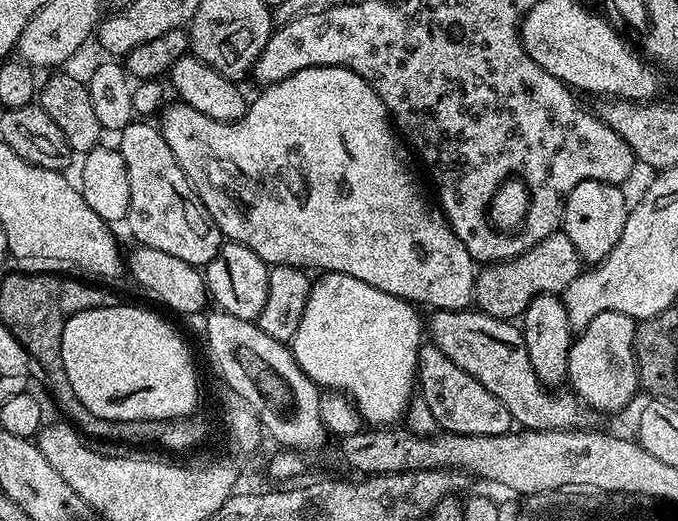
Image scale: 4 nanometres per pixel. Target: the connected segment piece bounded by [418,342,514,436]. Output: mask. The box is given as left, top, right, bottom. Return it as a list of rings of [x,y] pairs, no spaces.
[[[428,342],[418,353],[418,392],[424,395],[422,404],[429,408],[431,419],[441,424],[445,433],[458,435],[502,435],[513,427],[510,410],[482,386],[466,370],[442,355],[435,344]]]

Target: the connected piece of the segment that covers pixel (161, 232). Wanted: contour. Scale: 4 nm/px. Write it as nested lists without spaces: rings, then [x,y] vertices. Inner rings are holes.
[[[133,122],[120,129],[118,150],[126,162],[126,178],[130,178],[130,202],[126,227],[132,231],[137,245],[174,254],[182,262],[206,266],[216,257],[222,233],[214,218],[192,189],[182,166],[174,158],[166,138],[155,123]]]

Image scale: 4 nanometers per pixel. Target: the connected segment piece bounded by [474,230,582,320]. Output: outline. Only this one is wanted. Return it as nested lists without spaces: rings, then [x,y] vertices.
[[[557,230],[515,257],[485,265],[477,273],[474,298],[481,311],[490,313],[492,317],[514,320],[523,315],[534,295],[541,295],[546,291],[554,294],[563,293],[564,289],[568,288],[570,282],[580,274],[581,270],[582,261],[577,254],[576,247],[570,242],[568,235],[562,230]]]

